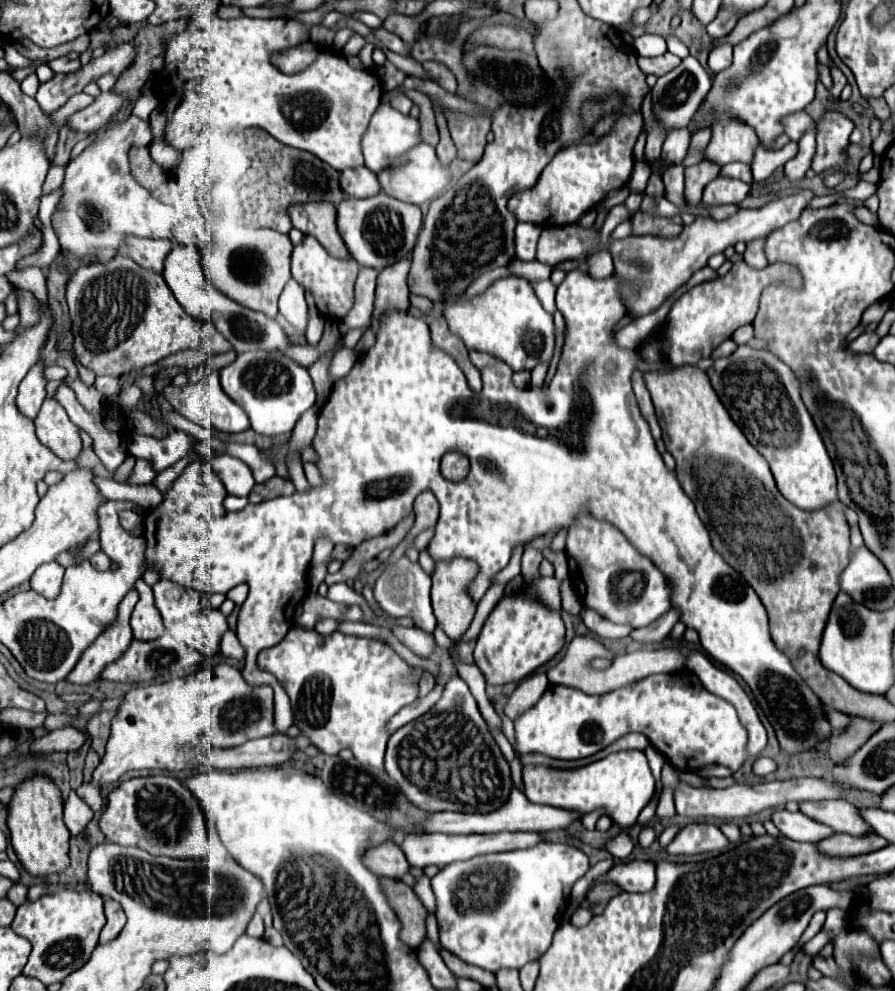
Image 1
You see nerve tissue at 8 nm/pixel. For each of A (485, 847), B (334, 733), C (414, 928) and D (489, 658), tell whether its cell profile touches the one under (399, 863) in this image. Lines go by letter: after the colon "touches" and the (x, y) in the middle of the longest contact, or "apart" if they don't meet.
A: touches (404, 854)
B: apart
C: touches (390, 878)
D: apart

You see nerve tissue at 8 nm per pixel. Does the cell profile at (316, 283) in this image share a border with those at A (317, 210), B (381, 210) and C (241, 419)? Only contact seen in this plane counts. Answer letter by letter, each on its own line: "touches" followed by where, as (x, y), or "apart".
A: touches (326, 249)
B: touches (356, 261)
C: apart

